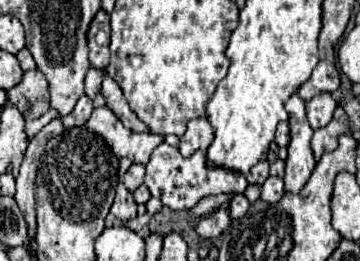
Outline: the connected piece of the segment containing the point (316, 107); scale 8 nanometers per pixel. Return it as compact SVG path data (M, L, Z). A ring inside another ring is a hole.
M321 93L321 95L313 97L307 103L307 117L309 117L311 129L325 127L331 121L335 109L337 109L337 103L335 103L335 99L329 93Z

